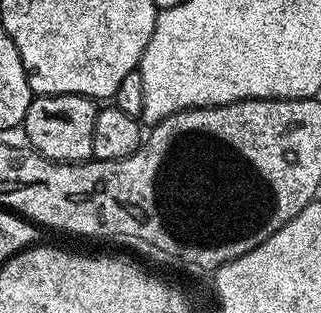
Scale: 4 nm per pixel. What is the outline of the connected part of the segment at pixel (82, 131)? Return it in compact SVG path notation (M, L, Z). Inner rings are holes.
M79 94L34 96L27 106L23 125L28 147L40 156L63 164L80 164L82 160L93 159L91 138L95 134L98 107L98 101Z

